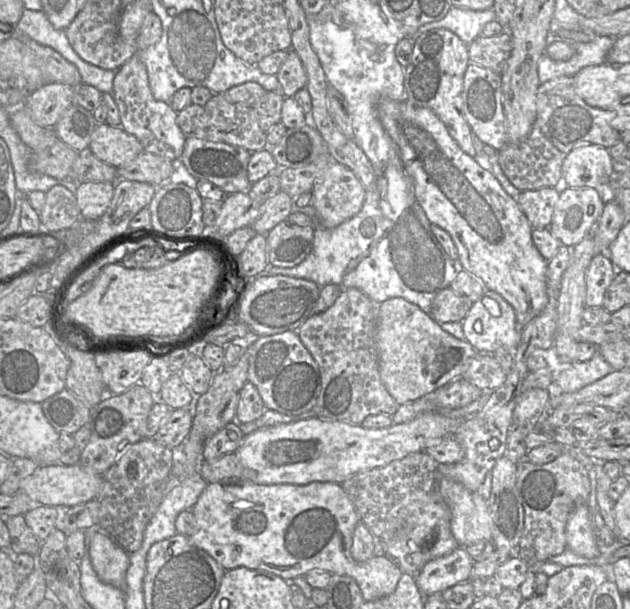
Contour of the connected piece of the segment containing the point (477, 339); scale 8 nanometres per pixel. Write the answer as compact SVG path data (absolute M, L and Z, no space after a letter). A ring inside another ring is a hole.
M485 290L482 296L493 299L500 310L500 315L493 317L482 303L482 297L471 305L470 310L462 321L465 340L468 341L479 354L491 354L499 348L516 350L519 340L519 328L515 312L499 294ZM475 321L482 322L482 330L476 333Z

